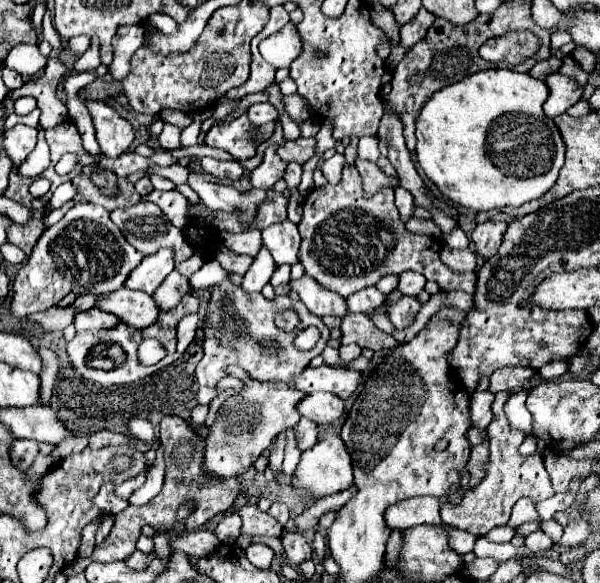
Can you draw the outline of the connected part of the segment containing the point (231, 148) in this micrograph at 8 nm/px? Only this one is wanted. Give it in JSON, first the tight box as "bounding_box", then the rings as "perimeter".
{"bounding_box":[205,115,275,159],"perimeter":[[[241,115],[231,125],[215,125],[207,131],[205,143],[229,151],[235,159],[249,159],[257,153],[257,147],[265,143],[275,131],[273,123],[261,127],[253,125],[247,115]]]}

